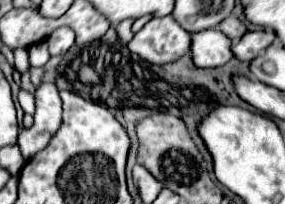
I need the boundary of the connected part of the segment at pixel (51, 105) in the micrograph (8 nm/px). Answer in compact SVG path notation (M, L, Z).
M42 83L36 89L34 125L18 135L18 147L26 161L42 151L62 125L62 99L54 83Z

